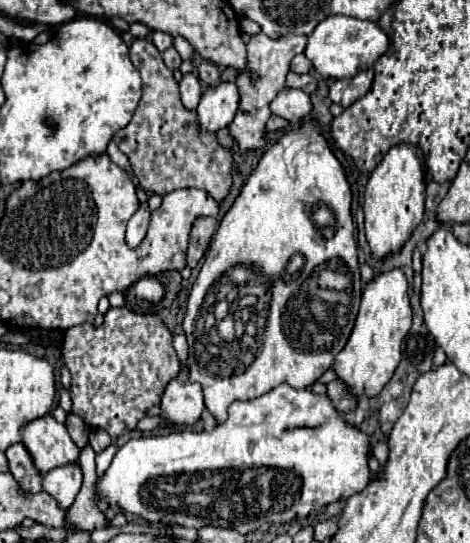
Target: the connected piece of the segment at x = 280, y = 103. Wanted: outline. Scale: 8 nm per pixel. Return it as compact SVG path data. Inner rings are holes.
M284 86L278 92L278 96L270 102L270 110L272 110L272 114L288 120L290 124L298 124L310 114L312 104L310 104L310 96L304 94L302 90Z

